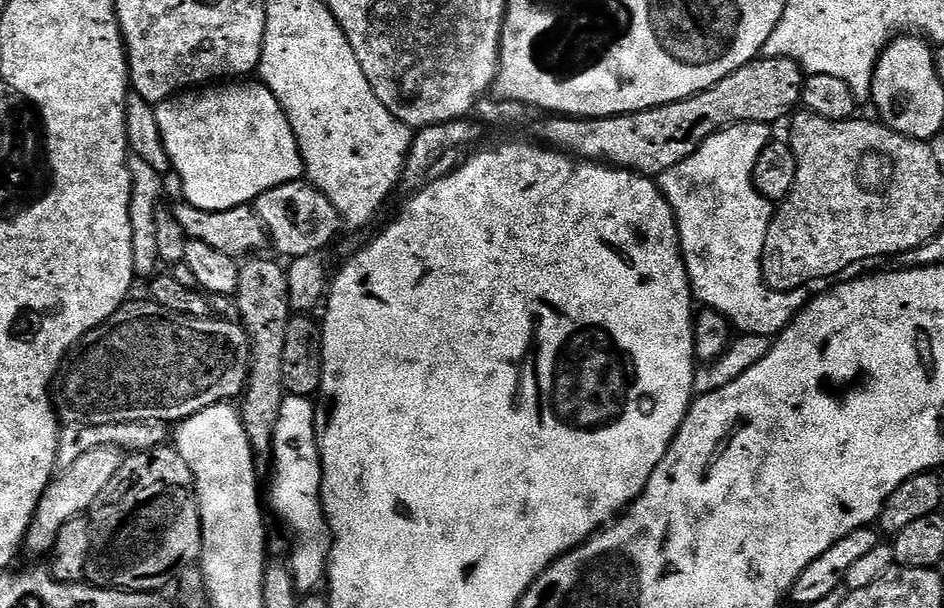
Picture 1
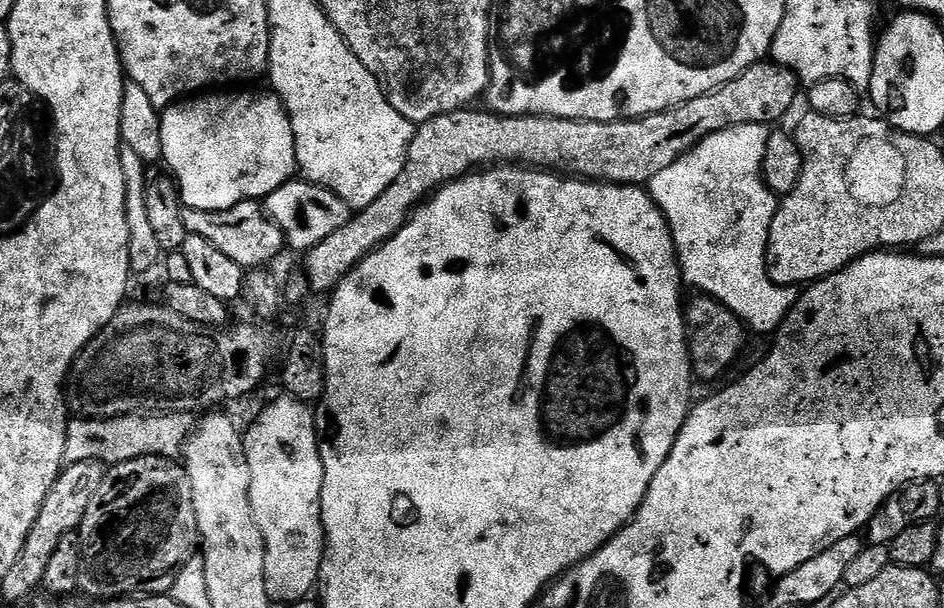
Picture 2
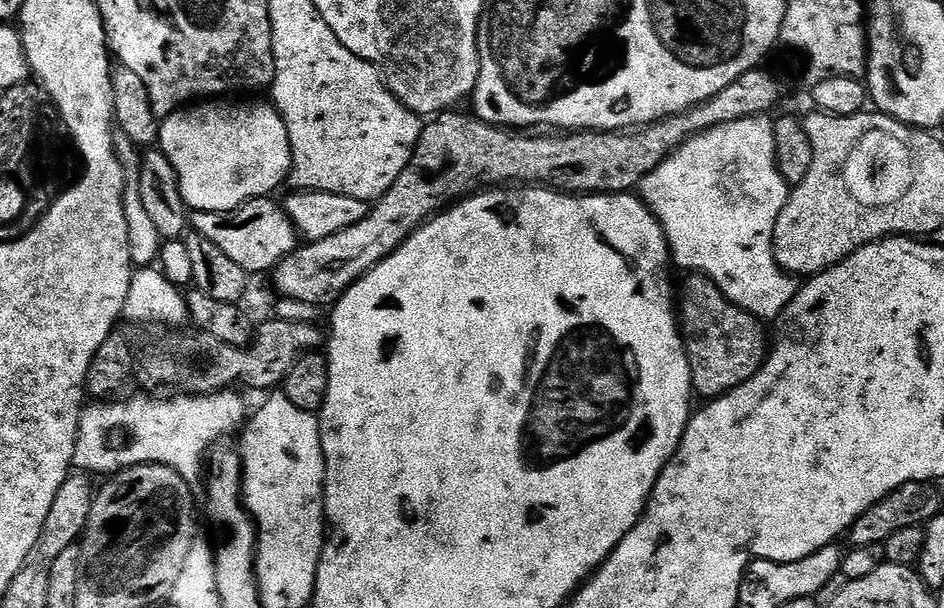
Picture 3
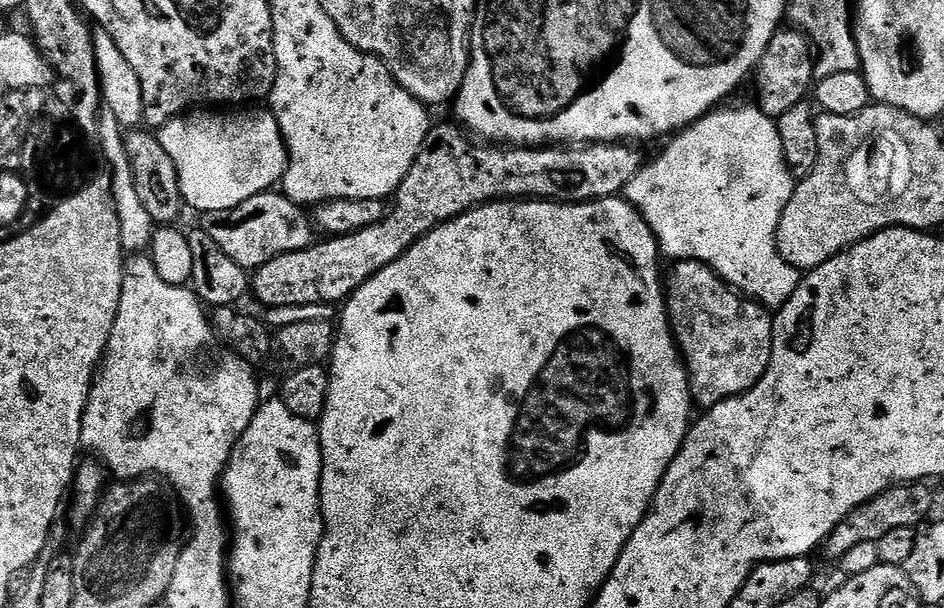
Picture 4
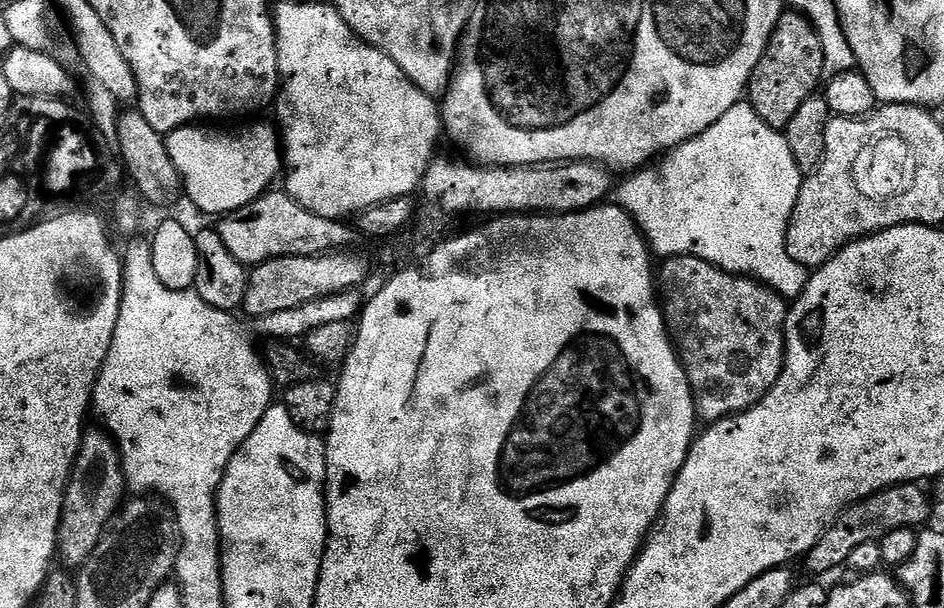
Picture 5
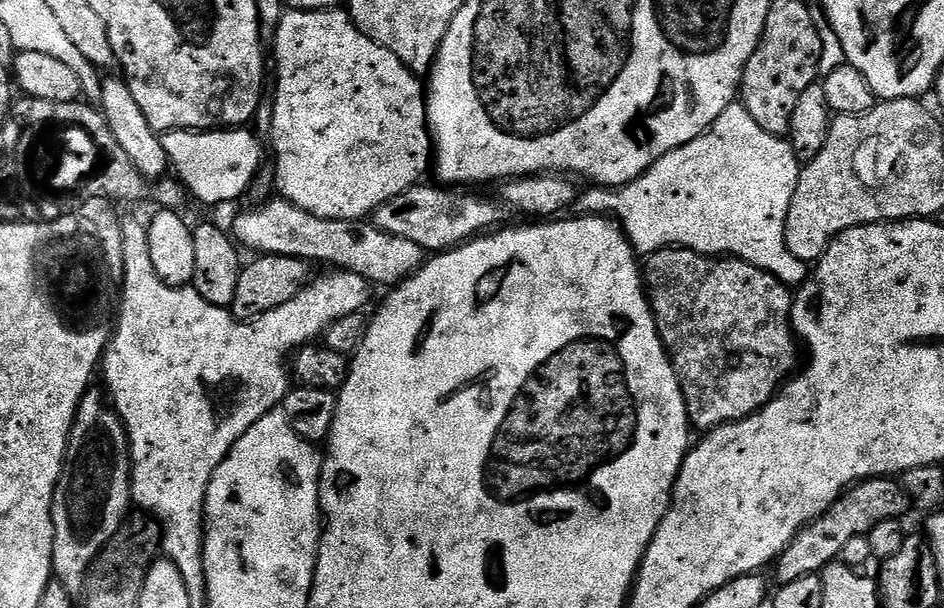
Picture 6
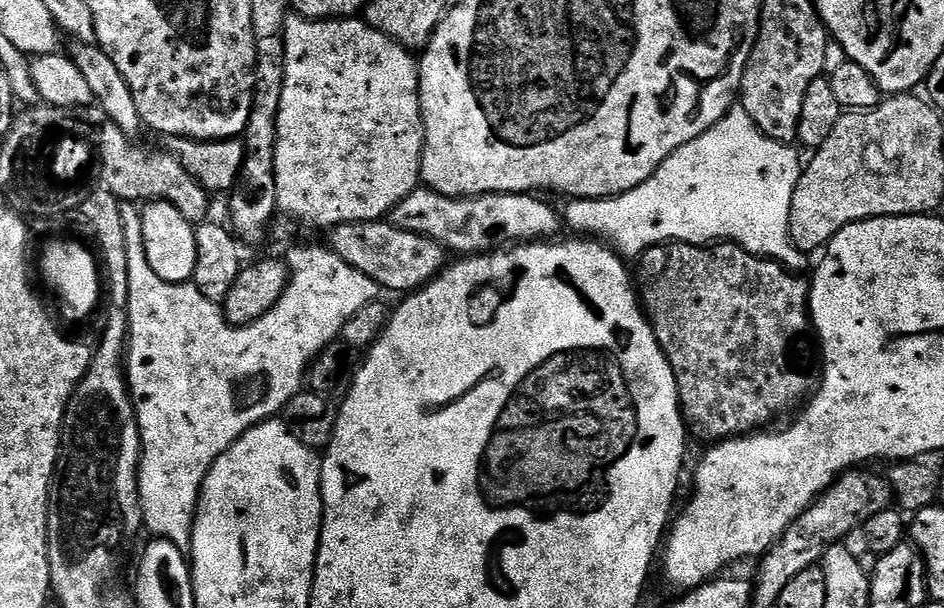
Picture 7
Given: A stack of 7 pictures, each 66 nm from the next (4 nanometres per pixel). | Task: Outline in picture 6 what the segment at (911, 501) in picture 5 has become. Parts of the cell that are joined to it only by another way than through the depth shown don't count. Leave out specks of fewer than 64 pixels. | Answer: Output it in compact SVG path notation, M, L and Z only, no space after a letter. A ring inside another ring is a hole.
M873 478L861 480L836 499L834 506L817 516L811 524L795 536L786 546L786 550L775 561L777 585L795 582L797 578L806 578L823 573L827 564L834 564L840 560L842 546L850 542L850 538L867 536L878 522L900 520L904 511L909 511L910 501L903 483L892 478Z

